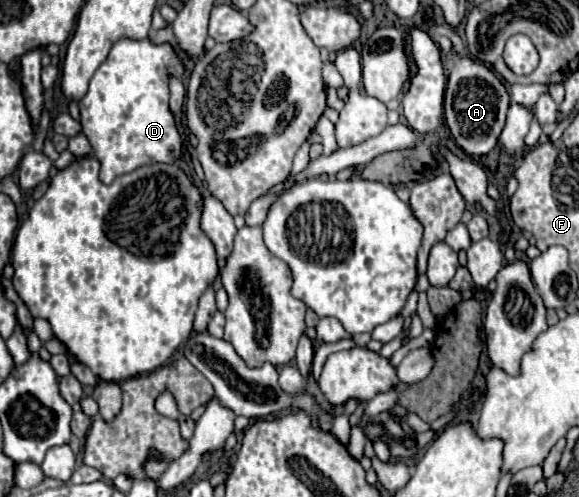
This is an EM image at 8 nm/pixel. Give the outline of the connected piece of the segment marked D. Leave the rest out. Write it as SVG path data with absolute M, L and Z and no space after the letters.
M123 37L113 45L109 57L93 75L89 83L89 91L79 99L79 121L85 137L91 143L93 155L101 163L99 179L105 185L109 185L115 177L131 173L143 165L179 163L183 155L183 141L175 125L175 117L169 109L169 79L171 77L183 79L183 73L185 73L185 65L171 43L153 43L151 37L145 39Z

